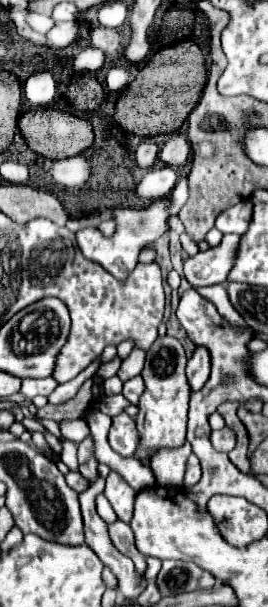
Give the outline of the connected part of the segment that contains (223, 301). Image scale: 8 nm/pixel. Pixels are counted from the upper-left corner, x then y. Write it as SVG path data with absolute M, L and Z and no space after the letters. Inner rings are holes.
M214 284L214 286L204 286L204 288L196 288L200 296L204 296L206 300L210 300L212 304L216 304L218 312L222 312L222 316L226 316L226 320L230 320L234 326L246 326L246 322L234 312L228 296L226 296L226 288L222 284Z

